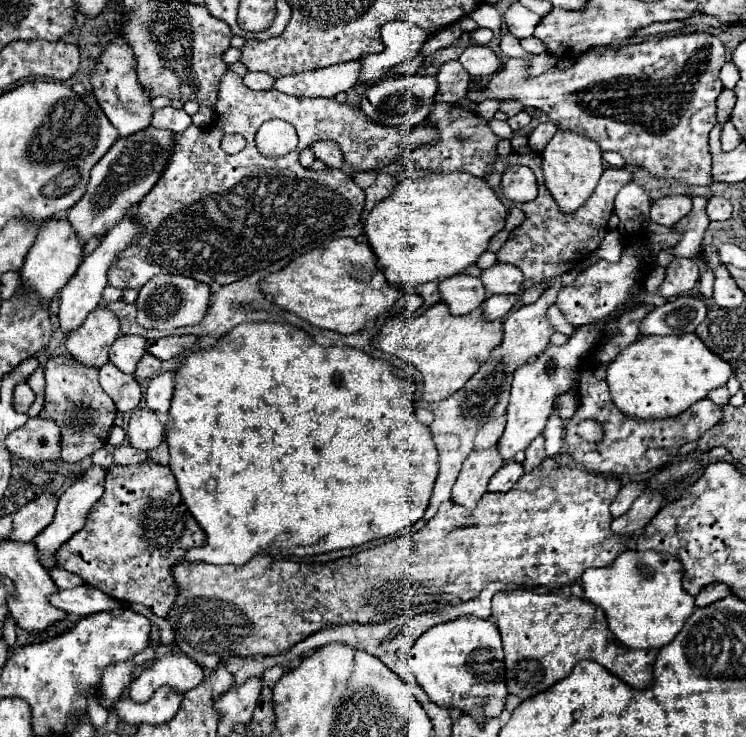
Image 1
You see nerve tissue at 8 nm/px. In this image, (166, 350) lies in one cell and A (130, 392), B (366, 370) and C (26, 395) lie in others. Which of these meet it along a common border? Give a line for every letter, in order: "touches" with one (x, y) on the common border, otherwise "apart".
A: apart
B: touches (188, 352)
C: apart

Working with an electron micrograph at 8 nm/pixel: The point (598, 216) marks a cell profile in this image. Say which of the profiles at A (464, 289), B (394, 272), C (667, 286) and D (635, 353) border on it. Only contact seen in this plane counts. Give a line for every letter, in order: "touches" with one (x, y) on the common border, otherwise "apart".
A: apart
B: touches (496, 193)
C: apart
D: apart

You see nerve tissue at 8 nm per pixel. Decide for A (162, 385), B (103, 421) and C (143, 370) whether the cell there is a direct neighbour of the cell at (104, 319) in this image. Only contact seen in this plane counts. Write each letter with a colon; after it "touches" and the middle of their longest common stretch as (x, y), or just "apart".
A: apart
B: touches (82, 363)
C: apart

